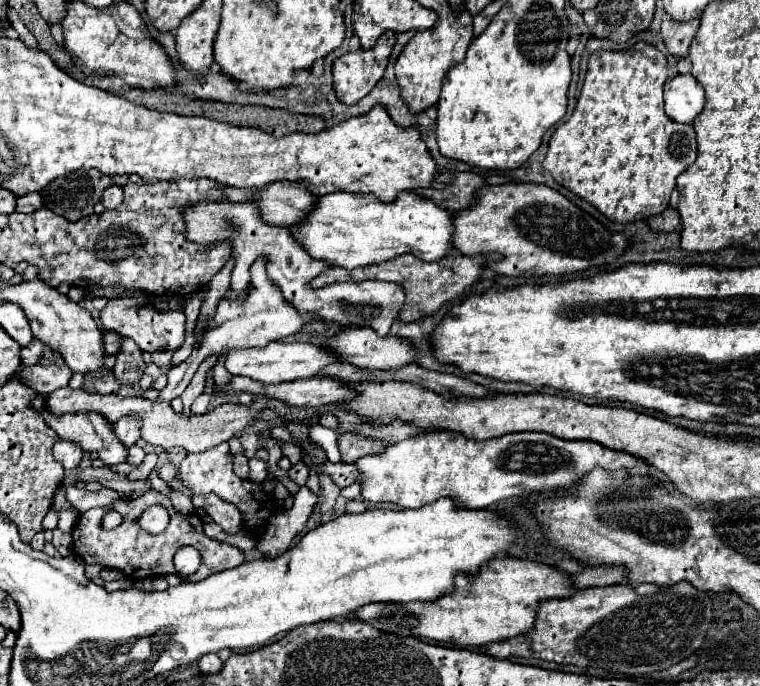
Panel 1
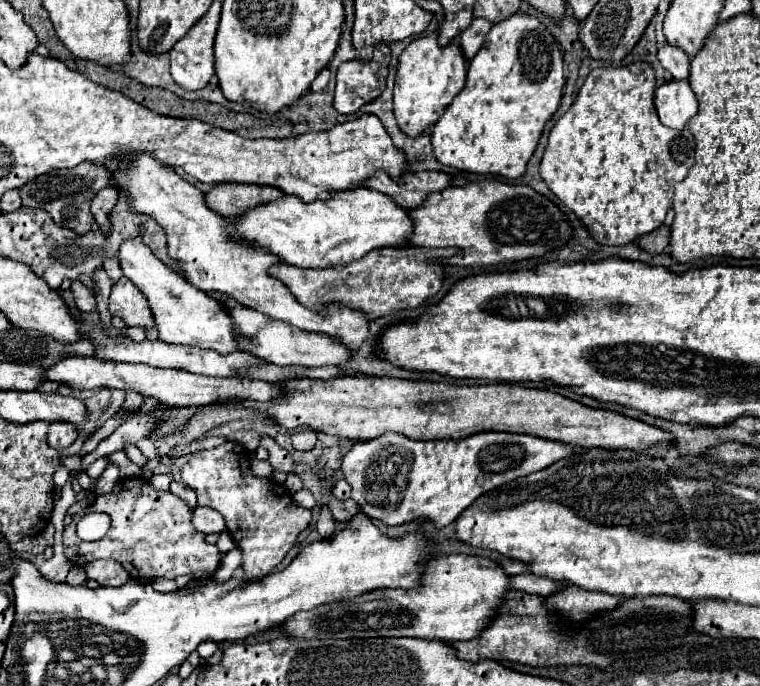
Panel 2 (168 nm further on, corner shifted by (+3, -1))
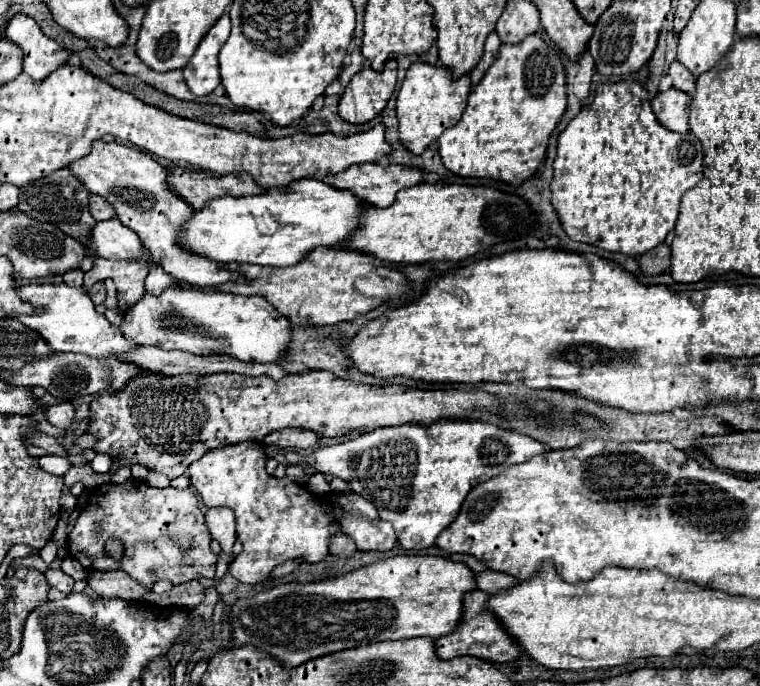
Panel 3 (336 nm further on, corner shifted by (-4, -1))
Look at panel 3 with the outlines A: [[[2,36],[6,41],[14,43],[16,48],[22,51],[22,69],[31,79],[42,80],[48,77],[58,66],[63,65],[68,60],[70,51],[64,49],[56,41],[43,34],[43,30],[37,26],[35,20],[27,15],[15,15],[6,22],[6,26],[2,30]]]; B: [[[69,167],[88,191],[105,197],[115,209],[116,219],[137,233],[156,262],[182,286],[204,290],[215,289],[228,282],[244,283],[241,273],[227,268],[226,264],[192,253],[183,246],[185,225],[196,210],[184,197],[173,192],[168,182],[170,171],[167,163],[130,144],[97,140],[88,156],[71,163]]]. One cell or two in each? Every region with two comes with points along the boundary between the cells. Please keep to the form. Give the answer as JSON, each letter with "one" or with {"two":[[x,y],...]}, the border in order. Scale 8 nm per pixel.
{"A":"one","B":"one"}

